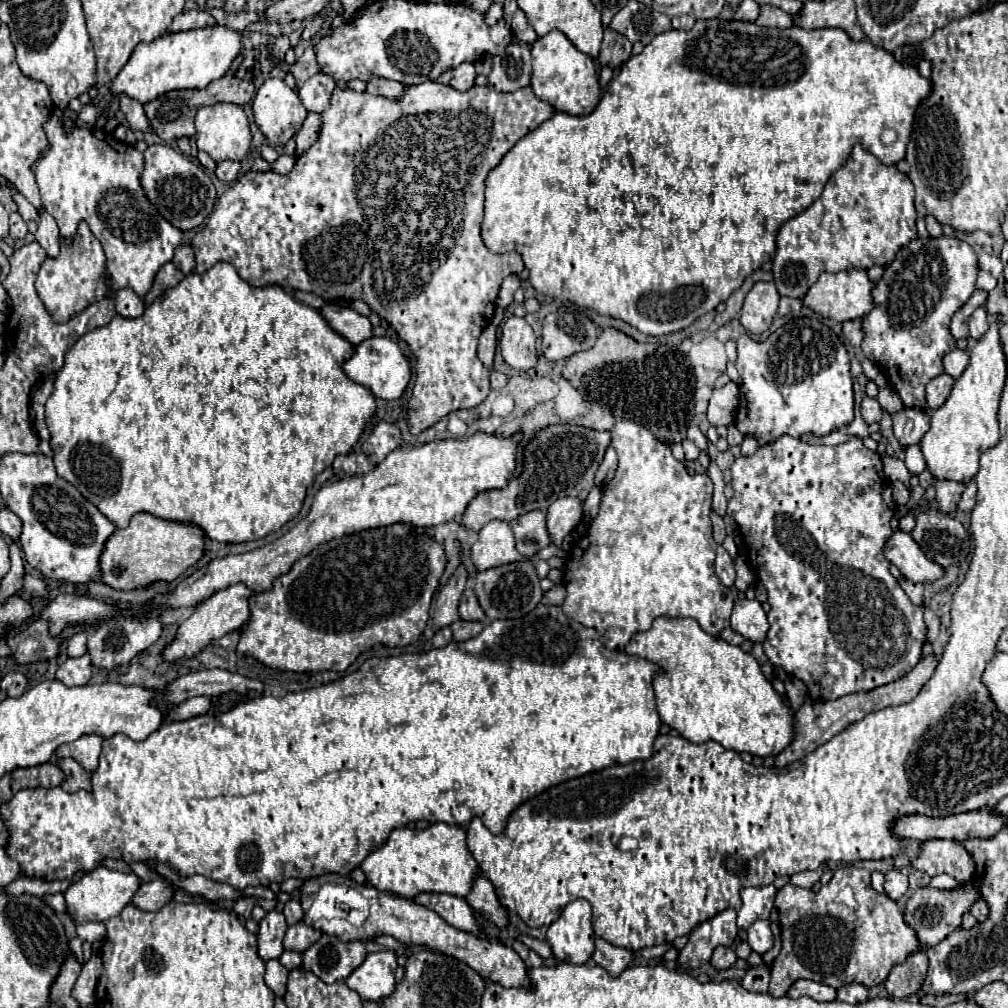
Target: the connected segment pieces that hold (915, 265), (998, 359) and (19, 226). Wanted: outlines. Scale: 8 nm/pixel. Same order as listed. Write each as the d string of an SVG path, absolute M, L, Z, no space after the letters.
M915 238L909 246L899 250L899 256L885 268L883 278L873 288L873 310L863 318L865 340L861 344L863 352L871 362L875 362L901 396L903 404L909 408L925 408L925 384L943 374L943 356L955 350L955 338L949 332L951 316L975 294L977 290L977 254L973 248L959 238Z
M993 320L989 324L985 336L977 340L973 350L969 352L969 366L965 368L961 378L955 380L949 398L941 408L931 412L931 428L923 436L919 446L923 450L927 468L935 478L957 480L957 482L971 480L979 470L981 452L999 442L997 410L1007 376L1007 364L999 340L999 328L1001 328L999 320Z
M13 212L11 214L11 238L17 240L17 238L25 238L27 234L27 224L23 222L23 218L19 216L19 212Z

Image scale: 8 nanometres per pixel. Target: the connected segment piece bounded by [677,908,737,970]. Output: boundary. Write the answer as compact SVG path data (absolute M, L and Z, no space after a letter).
M727 908L713 918L697 924L689 932L687 944L679 950L677 966L679 970L695 970L705 964L709 964L711 954L717 946L731 946L737 936L737 924L735 924L737 912L733 908Z

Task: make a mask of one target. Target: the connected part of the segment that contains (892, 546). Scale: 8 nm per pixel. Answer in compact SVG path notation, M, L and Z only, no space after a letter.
M897 530L885 544L885 556L901 570L905 578L919 584L931 584L945 572L943 568L939 568L939 564L923 556L923 550L919 548L919 544L915 544L911 534L901 530Z

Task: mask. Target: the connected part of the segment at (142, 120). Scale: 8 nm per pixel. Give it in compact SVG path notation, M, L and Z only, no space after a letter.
M121 94L119 102L121 102L121 112L125 114L125 118L133 130L149 130L149 122L143 112L143 106L137 100L129 98L127 94Z

